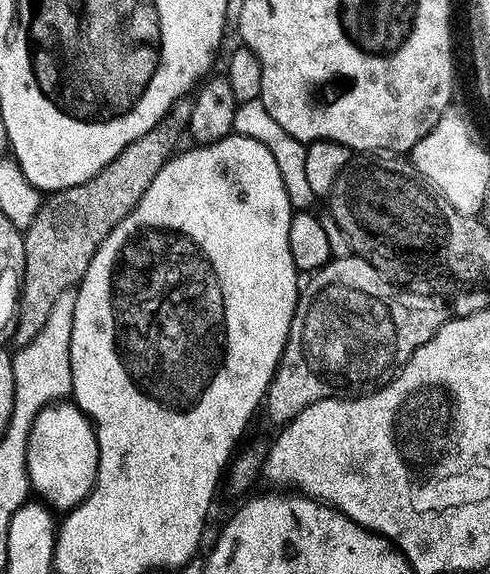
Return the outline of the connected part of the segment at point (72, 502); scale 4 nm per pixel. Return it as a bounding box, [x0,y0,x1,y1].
[27,400,99,512]

